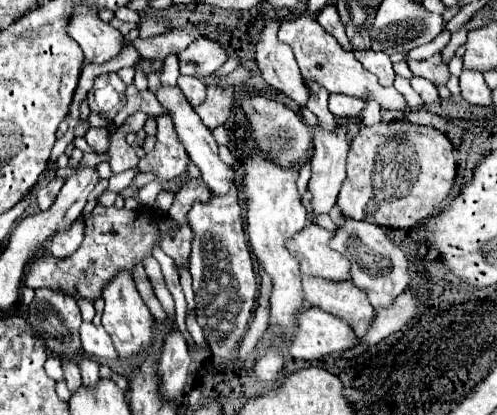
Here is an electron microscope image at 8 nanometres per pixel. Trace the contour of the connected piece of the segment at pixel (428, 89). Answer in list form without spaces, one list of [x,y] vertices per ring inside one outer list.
[[[413,77],[413,79],[411,79],[411,87],[415,87],[415,91],[421,93],[421,99],[423,99],[425,103],[435,103],[435,101],[439,101],[439,95],[437,95],[437,89],[435,89],[433,83],[429,83],[429,81],[425,81],[425,79],[419,79],[419,77]]]

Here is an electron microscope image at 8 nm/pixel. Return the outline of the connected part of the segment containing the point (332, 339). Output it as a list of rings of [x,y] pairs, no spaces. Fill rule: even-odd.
[[[309,307],[301,313],[297,335],[289,343],[289,355],[295,359],[321,359],[355,347],[353,327],[327,311]]]

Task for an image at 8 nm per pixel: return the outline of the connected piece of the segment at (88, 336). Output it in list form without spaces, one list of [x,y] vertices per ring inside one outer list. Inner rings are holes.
[[[83,323],[81,325],[81,343],[83,343],[83,351],[93,359],[101,359],[101,361],[119,359],[115,347],[113,347],[113,341],[109,339],[109,335],[103,327],[95,327],[93,323]]]

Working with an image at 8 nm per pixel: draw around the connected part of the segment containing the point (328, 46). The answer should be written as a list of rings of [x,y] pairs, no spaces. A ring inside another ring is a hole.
[[[299,17],[295,21],[287,21],[281,25],[279,33],[277,33],[279,41],[289,45],[295,53],[297,65],[303,73],[305,79],[315,81],[317,85],[325,87],[329,93],[343,93],[343,95],[351,95],[351,97],[359,97],[363,101],[373,99],[381,105],[381,111],[395,111],[399,113],[399,117],[405,115],[407,111],[407,101],[405,97],[395,89],[395,87],[383,87],[377,77],[373,73],[369,73],[351,51],[343,51],[341,45],[327,35],[327,31],[315,21],[305,17]]]

